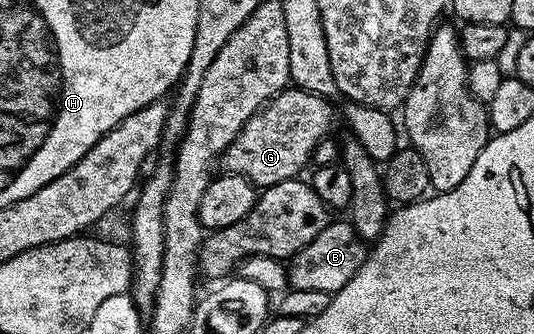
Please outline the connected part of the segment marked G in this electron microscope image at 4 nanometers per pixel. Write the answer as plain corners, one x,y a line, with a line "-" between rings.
286,88
270,98
247,124
231,140
219,162
224,173
238,174
258,188
274,186
283,180
298,177
301,169
310,165
315,144
319,144
330,133
333,126
333,110
328,97
311,91

